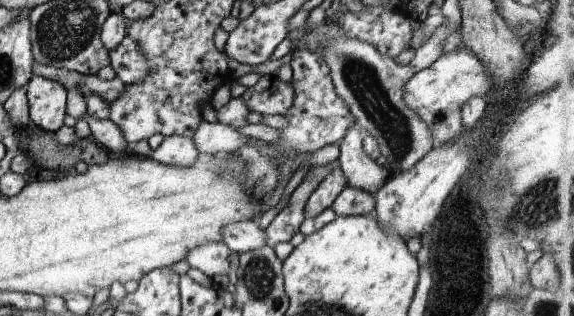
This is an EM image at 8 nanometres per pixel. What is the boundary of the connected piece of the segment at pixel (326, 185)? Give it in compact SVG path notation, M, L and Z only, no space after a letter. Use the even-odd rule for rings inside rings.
M340 166L330 171L310 195L304 209L305 218L314 218L322 214L326 208L330 208L346 187L347 180Z

